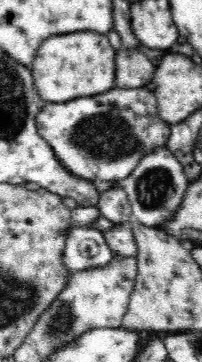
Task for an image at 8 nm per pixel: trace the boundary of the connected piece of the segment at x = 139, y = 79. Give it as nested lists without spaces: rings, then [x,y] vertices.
[[[132,47],[116,53],[116,87],[144,88],[151,81],[154,64],[145,54]]]

